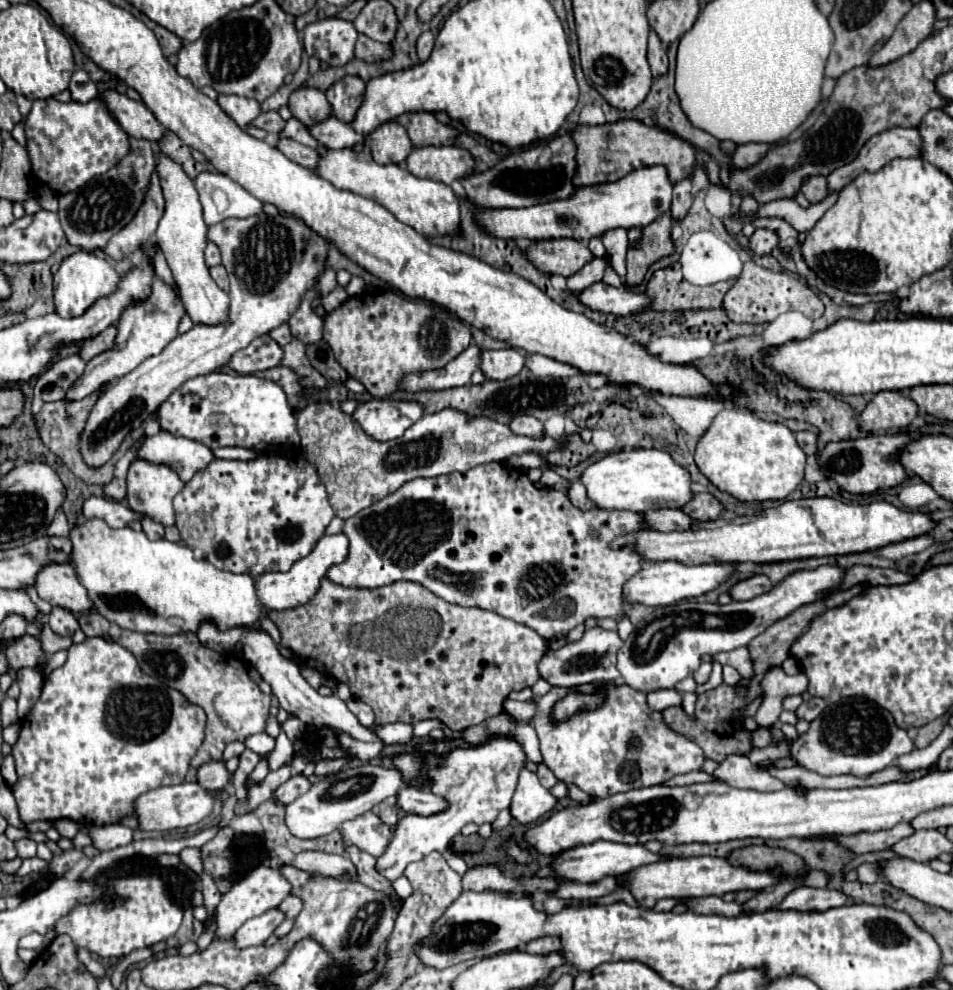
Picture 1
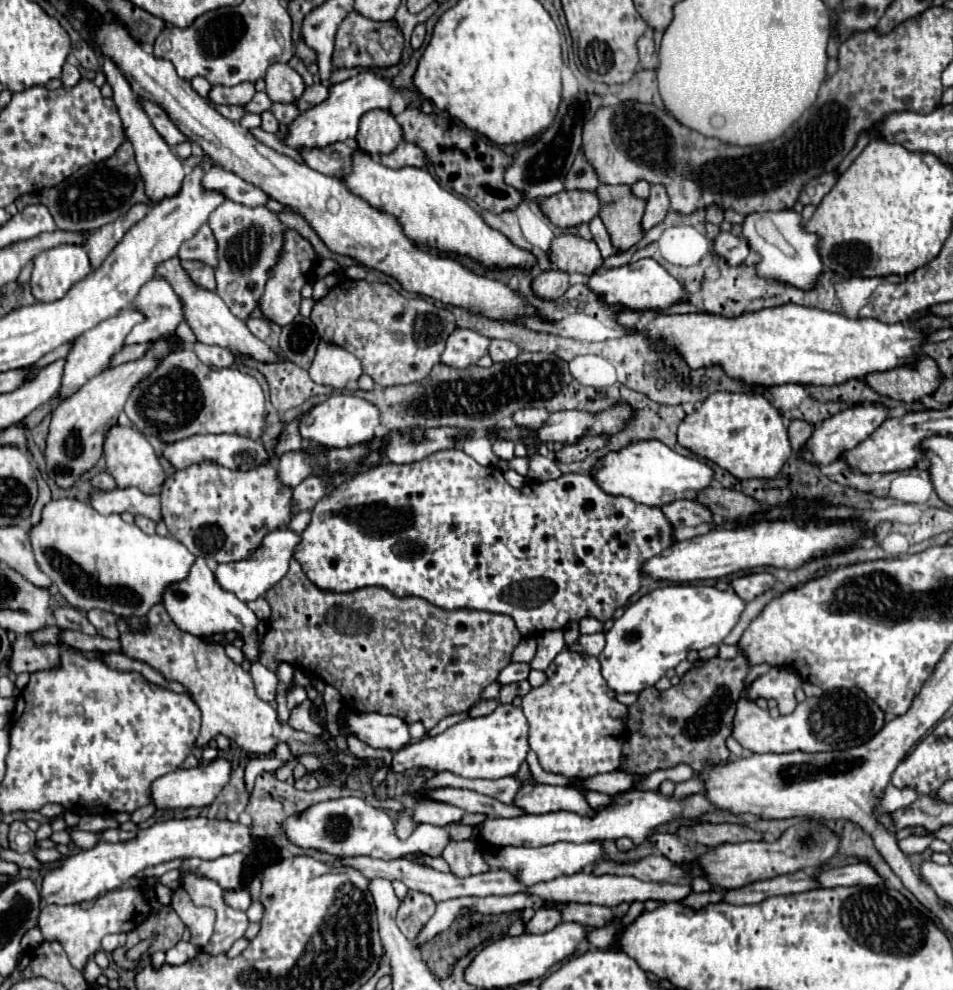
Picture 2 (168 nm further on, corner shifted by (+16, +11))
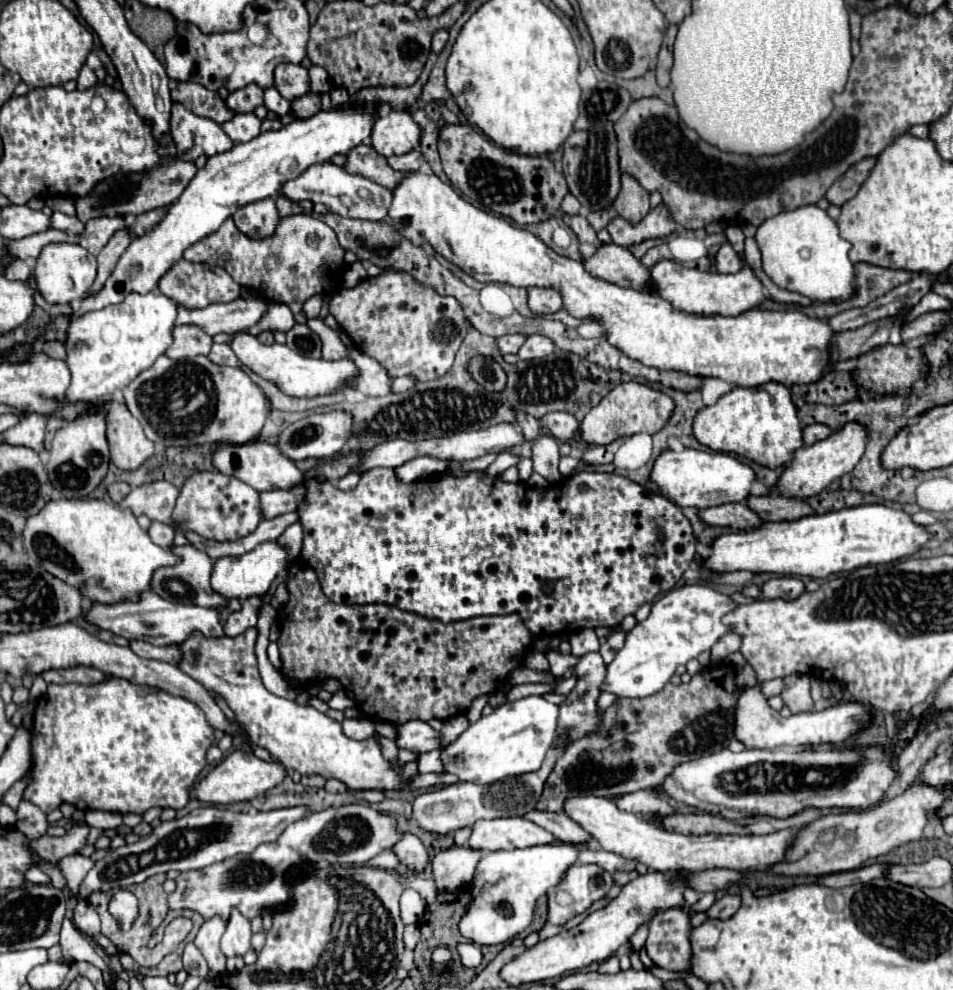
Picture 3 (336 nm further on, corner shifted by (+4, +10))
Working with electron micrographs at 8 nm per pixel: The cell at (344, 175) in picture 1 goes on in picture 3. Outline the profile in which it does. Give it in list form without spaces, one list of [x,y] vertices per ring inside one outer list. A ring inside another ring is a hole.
[[[406,174],[402,184],[394,190],[394,200],[390,204],[388,216],[394,222],[394,228],[412,244],[422,246],[430,244],[438,254],[442,254],[448,262],[462,268],[466,274],[476,278],[478,282],[506,282],[512,286],[538,286],[538,288],[554,288],[560,292],[564,300],[564,308],[574,318],[592,318],[600,324],[606,340],[624,352],[626,356],[660,370],[678,370],[692,376],[714,376],[728,384],[756,388],[766,382],[778,382],[784,386],[808,384],[822,378],[828,364],[824,364],[824,356],[828,356],[828,340],[834,336],[828,322],[810,318],[798,310],[750,310],[740,316],[700,316],[692,312],[684,312],[674,308],[668,300],[658,294],[636,292],[630,288],[620,288],[602,278],[594,278],[584,270],[582,260],[572,260],[556,254],[548,248],[540,238],[536,238],[526,228],[518,228],[514,222],[496,215],[484,212],[466,202],[450,184],[444,184],[436,174]]]

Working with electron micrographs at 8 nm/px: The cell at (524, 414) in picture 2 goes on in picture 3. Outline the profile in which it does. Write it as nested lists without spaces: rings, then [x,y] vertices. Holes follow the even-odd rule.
[[[550,412],[542,420],[546,430],[560,442],[568,442],[580,428],[580,422],[568,412]]]

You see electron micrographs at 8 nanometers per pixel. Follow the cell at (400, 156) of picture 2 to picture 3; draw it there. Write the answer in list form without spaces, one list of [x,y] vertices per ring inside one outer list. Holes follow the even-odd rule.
[[[412,150],[412,152],[402,154],[402,156],[390,156],[388,158],[388,164],[400,172],[416,172],[422,166],[422,162],[424,162],[424,156],[418,150]]]

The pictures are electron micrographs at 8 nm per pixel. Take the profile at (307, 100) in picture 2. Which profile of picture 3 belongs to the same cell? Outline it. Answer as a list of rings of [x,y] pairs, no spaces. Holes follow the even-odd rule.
[[[308,92],[290,104],[290,114],[294,118],[310,118],[316,112],[320,112],[320,96],[314,92]]]

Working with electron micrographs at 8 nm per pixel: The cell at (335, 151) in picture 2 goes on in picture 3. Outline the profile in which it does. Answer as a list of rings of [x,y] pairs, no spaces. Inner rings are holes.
[[[360,144],[350,150],[346,168],[348,168],[348,172],[360,172],[360,176],[368,176],[370,180],[376,180],[378,184],[384,184],[386,188],[392,188],[392,190],[404,178],[404,172],[392,170],[388,166],[386,158],[380,156],[372,146],[366,146],[366,144]]]

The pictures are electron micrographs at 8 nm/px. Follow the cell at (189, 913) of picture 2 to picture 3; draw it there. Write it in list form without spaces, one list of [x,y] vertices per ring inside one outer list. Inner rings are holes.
[[[212,918],[212,920],[204,922],[204,926],[200,928],[200,932],[194,938],[196,948],[202,952],[210,970],[214,970],[214,972],[226,970],[226,956],[220,950],[220,940],[225,930],[226,924],[220,918]]]

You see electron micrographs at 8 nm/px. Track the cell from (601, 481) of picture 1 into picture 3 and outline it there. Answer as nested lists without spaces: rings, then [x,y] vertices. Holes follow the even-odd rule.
[[[686,448],[682,452],[666,450],[656,458],[654,470],[650,474],[652,482],[658,486],[660,494],[674,500],[678,506],[686,508],[710,508],[730,502],[744,502],[750,496],[750,488],[756,482],[756,472],[740,462],[738,458],[722,452],[704,452]]]

